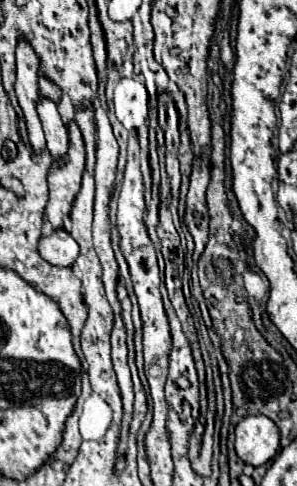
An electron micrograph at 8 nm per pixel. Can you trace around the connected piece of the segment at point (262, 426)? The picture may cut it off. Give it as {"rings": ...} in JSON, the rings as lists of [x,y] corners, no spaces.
{"rings":[[[247,415],[235,429],[237,457],[253,467],[259,467],[279,451],[279,429],[265,415]]]}

